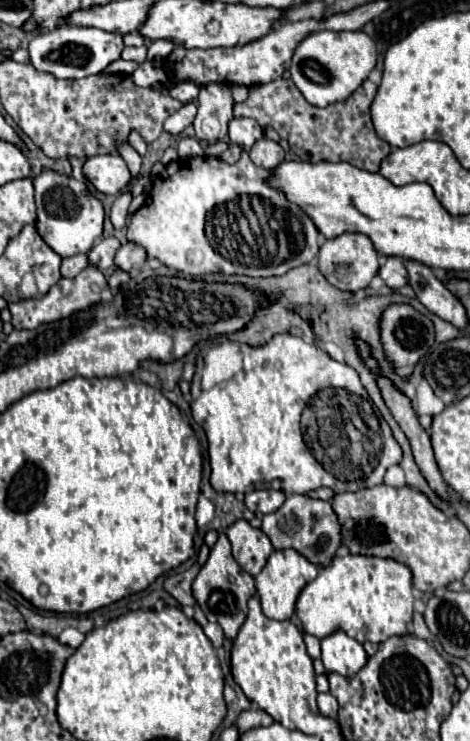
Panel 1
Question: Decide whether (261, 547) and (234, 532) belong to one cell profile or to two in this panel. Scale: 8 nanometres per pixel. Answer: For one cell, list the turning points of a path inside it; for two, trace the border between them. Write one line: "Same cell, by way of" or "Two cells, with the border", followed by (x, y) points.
Same cell, by way of (255, 546), (251, 535)

